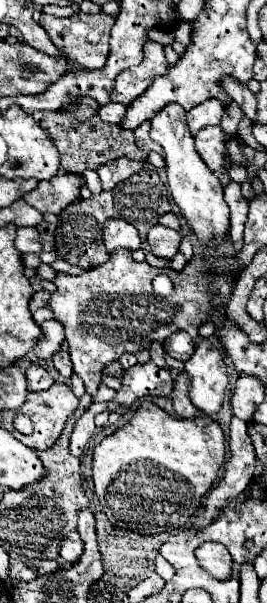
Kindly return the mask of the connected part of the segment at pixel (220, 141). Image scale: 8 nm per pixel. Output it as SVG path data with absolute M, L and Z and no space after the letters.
M206 126L204 130L198 132L198 136L196 136L196 152L200 154L200 158L204 160L204 164L212 172L226 172L226 168L222 166L224 150L230 152L230 164L232 162L246 164L246 160L242 156L242 148L240 148L236 138L226 140L224 132L218 126Z

